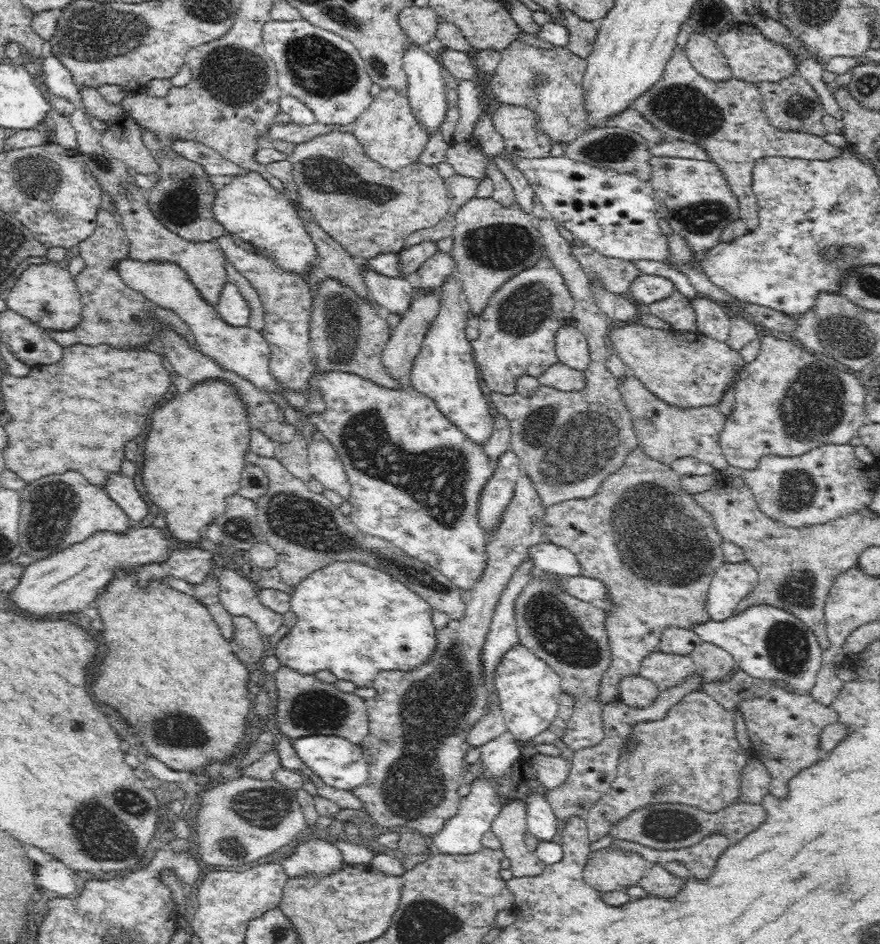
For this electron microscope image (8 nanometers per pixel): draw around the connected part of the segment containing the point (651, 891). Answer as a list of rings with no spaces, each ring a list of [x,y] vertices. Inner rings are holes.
[[[663,865],[648,866],[646,874],[640,879],[639,887],[646,890],[648,897],[673,898],[682,890],[686,880],[671,872]]]

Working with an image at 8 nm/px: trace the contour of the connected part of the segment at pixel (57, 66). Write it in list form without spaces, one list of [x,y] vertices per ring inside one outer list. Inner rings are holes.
[[[50,56],[44,60],[42,66],[42,82],[47,88],[48,95],[54,95],[66,99],[74,104],[76,109],[84,109],[81,91],[73,84],[73,76],[59,59]]]

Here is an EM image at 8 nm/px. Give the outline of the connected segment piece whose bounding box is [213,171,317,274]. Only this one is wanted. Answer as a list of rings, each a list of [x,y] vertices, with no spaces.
[[[249,171],[244,175],[233,176],[230,184],[217,190],[216,198],[213,199],[213,215],[226,232],[255,248],[261,248],[273,264],[290,273],[299,274],[317,264],[316,245],[305,229],[298,210],[284,193],[270,185],[265,174]]]

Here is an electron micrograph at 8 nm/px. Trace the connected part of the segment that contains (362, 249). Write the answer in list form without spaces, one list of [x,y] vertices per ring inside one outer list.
[[[351,130],[324,131],[313,139],[295,145],[293,154],[286,159],[292,164],[292,182],[296,183],[300,206],[312,213],[320,228],[358,261],[384,253],[399,253],[406,248],[407,236],[434,226],[450,212],[447,188],[435,167],[421,162],[397,171],[383,167],[368,157]]]

